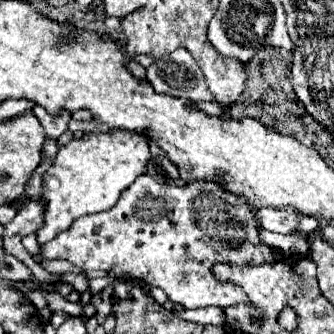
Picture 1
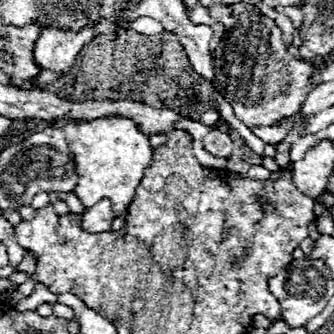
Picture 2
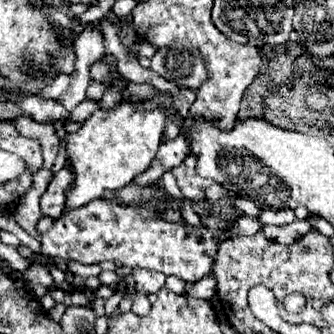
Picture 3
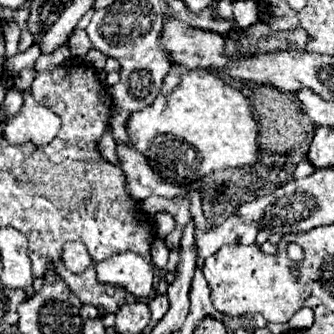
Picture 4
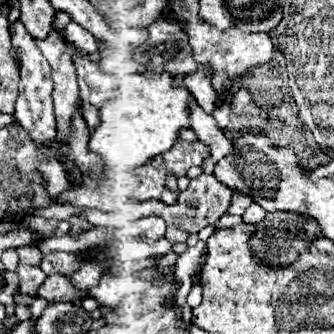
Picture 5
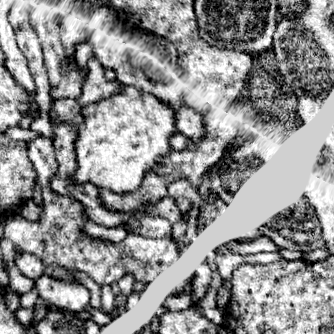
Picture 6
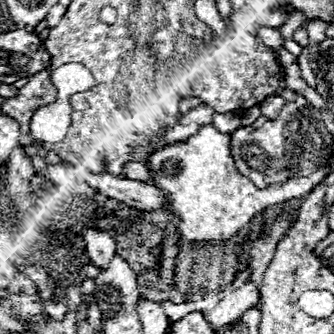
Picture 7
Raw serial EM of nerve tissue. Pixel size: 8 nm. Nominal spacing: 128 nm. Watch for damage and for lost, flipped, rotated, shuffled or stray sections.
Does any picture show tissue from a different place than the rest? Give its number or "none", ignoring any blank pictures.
none

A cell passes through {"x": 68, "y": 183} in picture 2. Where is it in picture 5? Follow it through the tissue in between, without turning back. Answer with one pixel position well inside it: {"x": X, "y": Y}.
{"x": 168, "y": 51}

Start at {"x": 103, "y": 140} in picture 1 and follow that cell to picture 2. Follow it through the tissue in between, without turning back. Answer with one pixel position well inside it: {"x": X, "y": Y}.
{"x": 113, "y": 154}

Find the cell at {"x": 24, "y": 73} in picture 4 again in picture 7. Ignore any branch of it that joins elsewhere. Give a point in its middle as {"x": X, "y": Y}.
{"x": 270, "y": 38}

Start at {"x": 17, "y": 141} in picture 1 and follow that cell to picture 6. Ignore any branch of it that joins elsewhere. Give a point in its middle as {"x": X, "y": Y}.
{"x": 0, "y": 194}

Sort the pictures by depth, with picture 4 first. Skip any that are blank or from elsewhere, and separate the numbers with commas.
4, 7, 2, 5, 6, 3, 1

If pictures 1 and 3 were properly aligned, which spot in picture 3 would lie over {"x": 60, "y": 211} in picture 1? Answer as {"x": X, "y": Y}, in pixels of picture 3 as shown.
{"x": 67, "y": 200}

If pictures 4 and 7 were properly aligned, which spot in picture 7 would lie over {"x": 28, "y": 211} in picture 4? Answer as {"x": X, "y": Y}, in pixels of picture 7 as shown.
{"x": 124, "y": 23}

